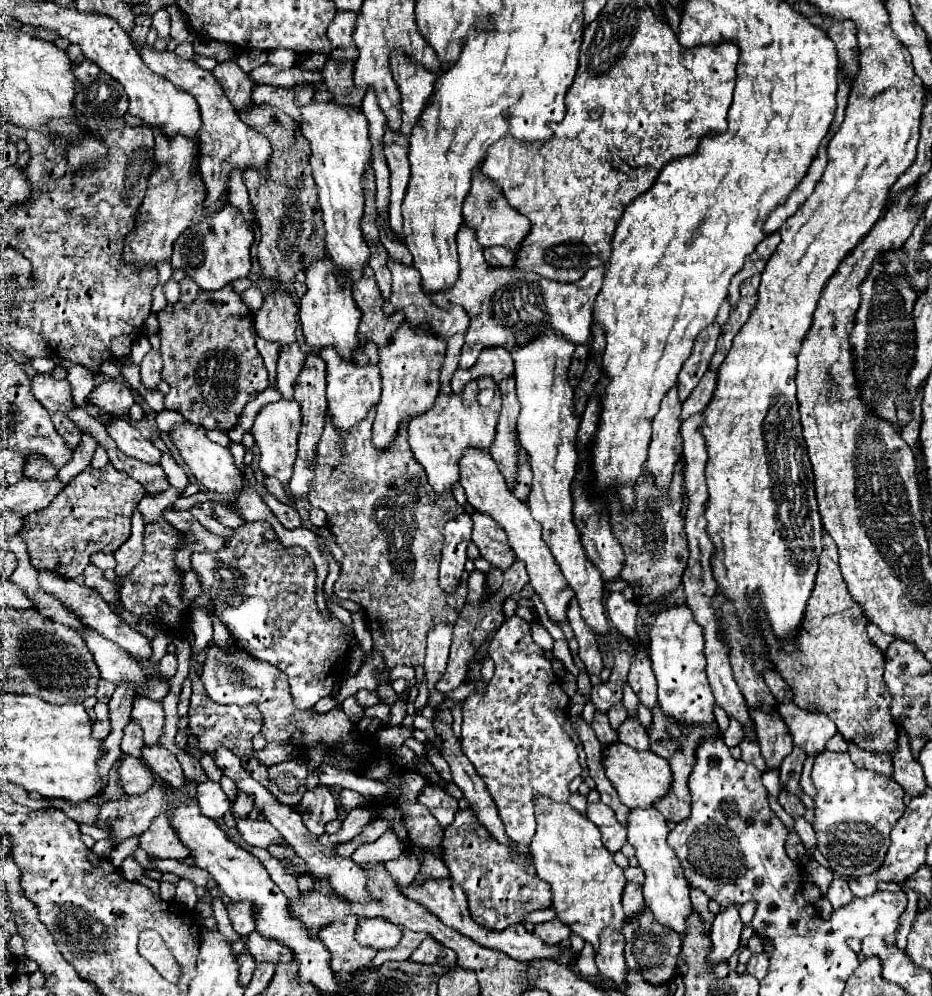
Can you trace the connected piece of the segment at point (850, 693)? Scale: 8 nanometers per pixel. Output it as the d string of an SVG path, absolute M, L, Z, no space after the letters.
M825 532L823 552L819 558L819 572L815 580L815 592L811 592L811 600L807 602L807 620L803 622L803 632L799 636L799 652L795 654L779 652L779 648L775 648L775 640L771 640L771 660L775 660L775 670L789 684L793 692L793 702L799 708L829 716L847 742L857 744L859 748L867 752L895 754L899 732L897 732L897 724L891 720L891 714L889 714L891 694L887 692L887 686L883 684L885 656L877 646L871 644L871 640L867 638L865 626L867 626L867 618L863 616L859 604L855 604L855 600L851 598L847 584L841 576L835 542Z

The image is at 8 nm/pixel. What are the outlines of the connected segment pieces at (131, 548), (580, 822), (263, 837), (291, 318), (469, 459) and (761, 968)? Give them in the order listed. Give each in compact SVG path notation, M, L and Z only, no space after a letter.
M139 510L133 512L131 524L133 524L133 528L131 528L129 540L115 552L115 560L117 560L117 566L115 566L117 580L115 582L117 582L117 586L119 586L119 578L125 576L139 562L139 556L143 554L143 528L145 528L145 522L141 520Z
M551 802L551 808L535 808L535 818L537 818L537 834L533 836L533 842L529 848L531 848L537 876L551 886L553 910L555 910L557 918L563 924L569 924L571 932L579 934L597 952L599 936L605 928L621 932L623 926L627 924L627 914L621 904L621 894L627 884L627 880L623 876L623 868L619 868L613 862L611 852L603 846L599 828L593 822L589 822L585 816L581 816L577 810L573 810L569 804Z
M237 820L237 830L241 832L243 840L251 846L257 848L267 848L271 842L285 842L279 832L275 832L275 828L271 824L267 824L267 820Z
M273 290L265 296L263 306L255 312L257 336L277 342L281 348L295 342L297 302L289 292Z
M469 448L463 454L463 460L461 460L461 486L467 494L469 504L477 512L491 516L507 532L507 542L509 542L511 550L515 552L515 558L525 562L527 574L529 574L529 580L531 580L529 584L541 596L541 602L547 608L549 620L553 624L567 624L569 622L567 620L567 608L569 608L569 602L573 598L573 592L571 592L567 580L563 580L563 574L559 572L559 566L555 564L555 558L551 556L547 544L541 540L541 526L531 516L529 506L511 494L511 490L505 484L503 474L499 472L497 464L491 460L489 452L479 452L479 450Z
M761 952L761 954L753 954L751 960L747 962L747 974L755 976L755 978L759 978L759 980L765 978L767 970L769 970L769 956L767 956L765 952Z

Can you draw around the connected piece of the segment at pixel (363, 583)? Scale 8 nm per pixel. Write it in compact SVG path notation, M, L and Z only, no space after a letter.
M373 412L367 420L361 420L351 428L351 436L347 436L345 450L347 456L339 456L335 448L335 428L327 424L317 448L315 460L315 484L311 494L307 496L313 508L321 508L327 514L327 528L331 530L335 542L345 552L341 562L341 574L335 582L333 592L337 598L349 598L361 604L361 612L365 614L367 628L371 628L373 636L373 650L381 652L385 668L375 672L379 684L391 682L391 670L395 664L423 664L425 658L425 638L427 632L445 622L455 624L467 598L467 586L461 584L455 596L443 596L439 592L437 574L439 574L439 560L443 550L443 528L449 520L459 516L463 506L459 506L451 492L443 496L443 500L435 500L435 492L427 484L427 476L423 476L423 468L415 464L411 456L411 448L407 444L407 420L399 426L399 436L387 452L379 452L371 446L371 424Z

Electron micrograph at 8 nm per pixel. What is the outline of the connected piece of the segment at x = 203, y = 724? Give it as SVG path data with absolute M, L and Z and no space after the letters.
M203 652L197 656L197 678L193 680L193 694L191 694L191 706L189 706L189 718L191 720L199 718L199 722L189 722L189 730L199 738L201 750L207 750L209 754L215 752L217 744L225 744L239 758L251 754L253 752L251 738L261 730L261 724L263 724L259 710L253 704L241 708L241 706L221 706L221 704L215 704L213 700L209 700L205 694L203 682L199 680L201 666L203 666Z

